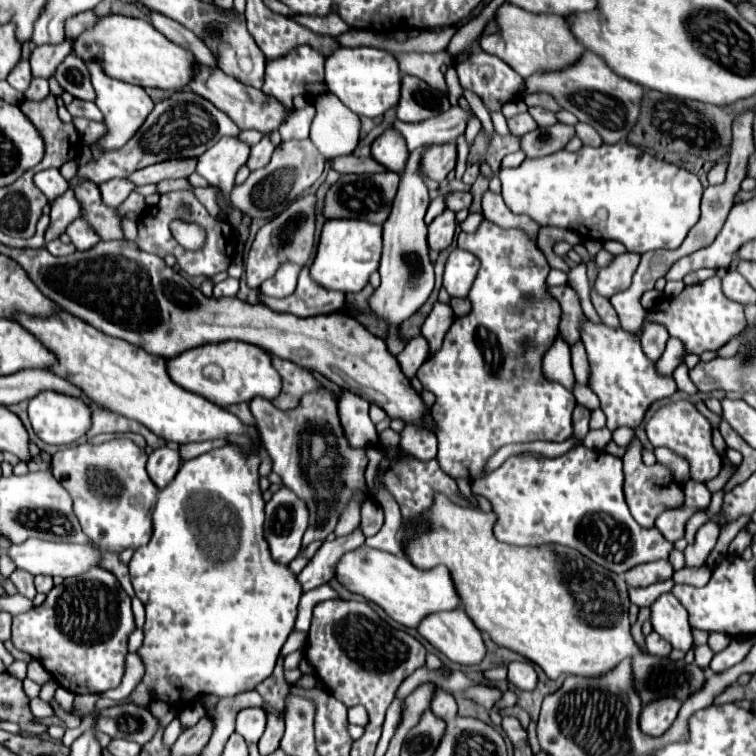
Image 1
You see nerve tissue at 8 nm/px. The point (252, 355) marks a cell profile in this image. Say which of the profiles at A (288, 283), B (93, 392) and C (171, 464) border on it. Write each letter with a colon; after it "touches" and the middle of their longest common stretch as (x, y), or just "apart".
A: apart
B: touches (188, 389)
C: apart

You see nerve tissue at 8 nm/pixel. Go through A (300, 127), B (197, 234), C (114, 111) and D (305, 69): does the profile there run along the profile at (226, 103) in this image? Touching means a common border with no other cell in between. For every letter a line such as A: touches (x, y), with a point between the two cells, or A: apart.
A: touches (286, 119)
B: apart
C: apart
D: touches (276, 99)

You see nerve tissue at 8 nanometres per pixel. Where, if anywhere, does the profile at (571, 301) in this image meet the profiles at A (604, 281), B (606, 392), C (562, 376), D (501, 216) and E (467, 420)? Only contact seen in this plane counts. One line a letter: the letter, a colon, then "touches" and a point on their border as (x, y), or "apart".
A: apart
B: touches (580, 330)
C: touches (564, 341)
D: apart
E: touches (560, 314)

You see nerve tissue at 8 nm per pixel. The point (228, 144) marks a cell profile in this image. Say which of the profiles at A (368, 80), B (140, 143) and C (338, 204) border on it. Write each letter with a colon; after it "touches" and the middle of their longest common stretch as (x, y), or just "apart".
A: apart
B: touches (217, 141)
C: apart

